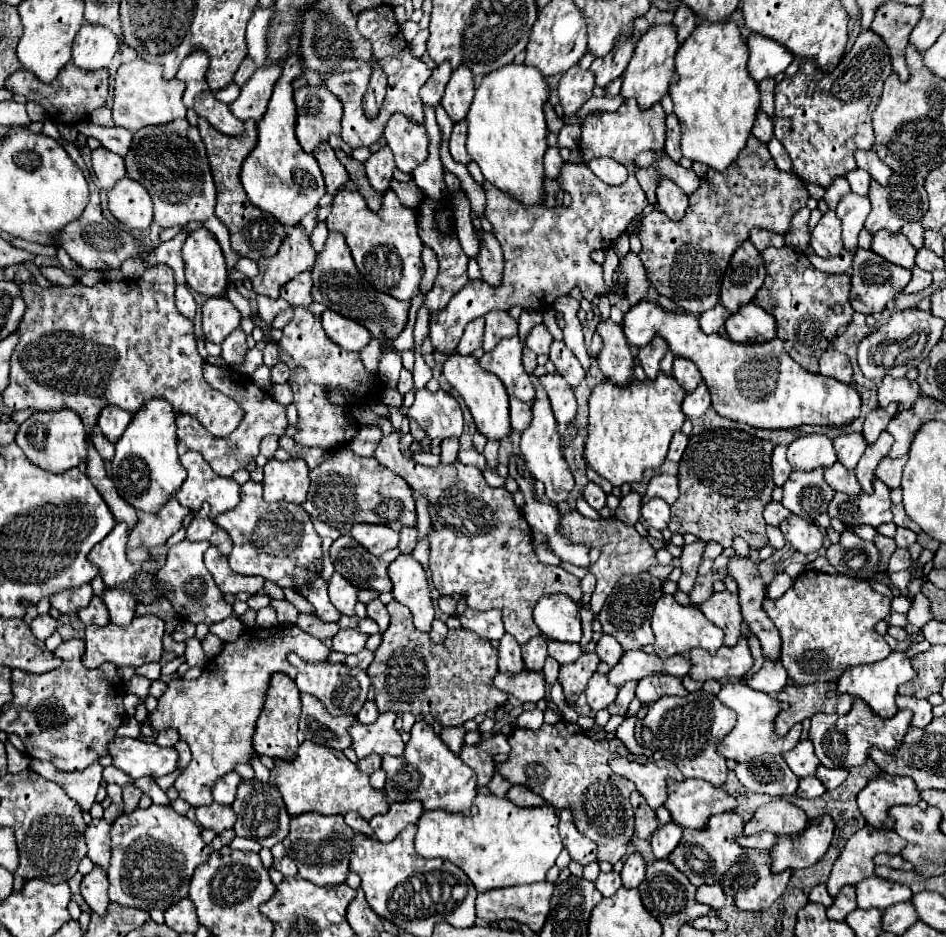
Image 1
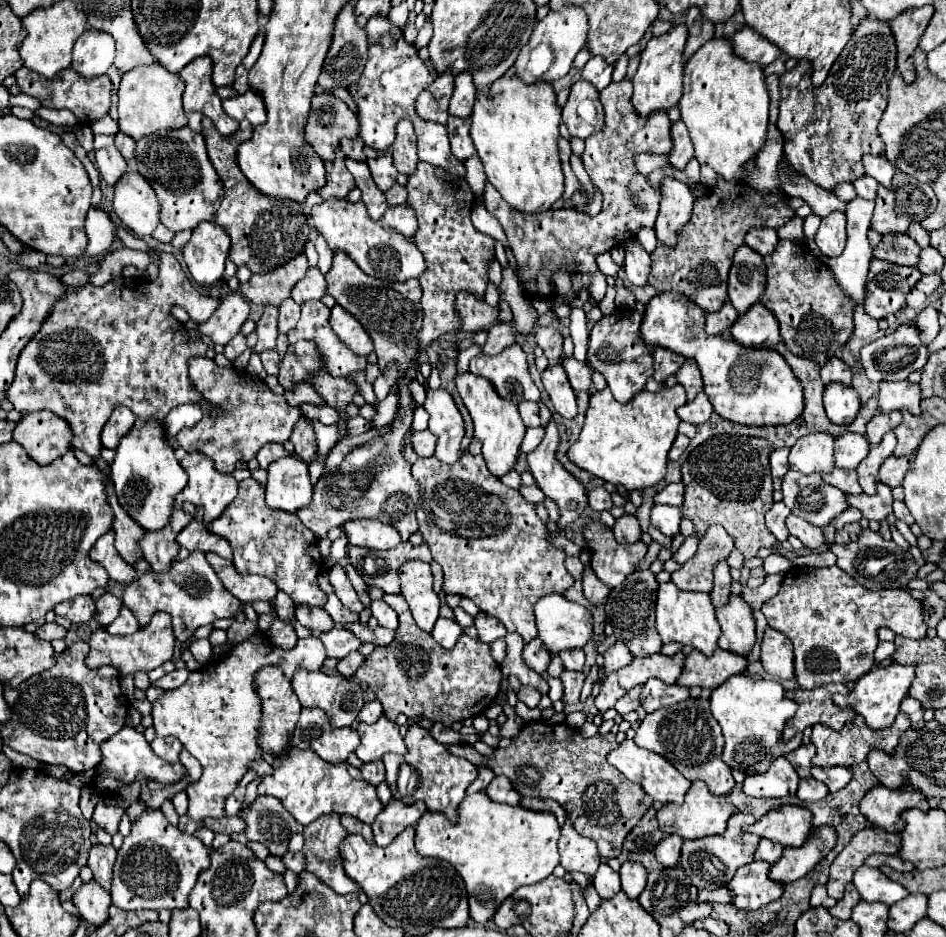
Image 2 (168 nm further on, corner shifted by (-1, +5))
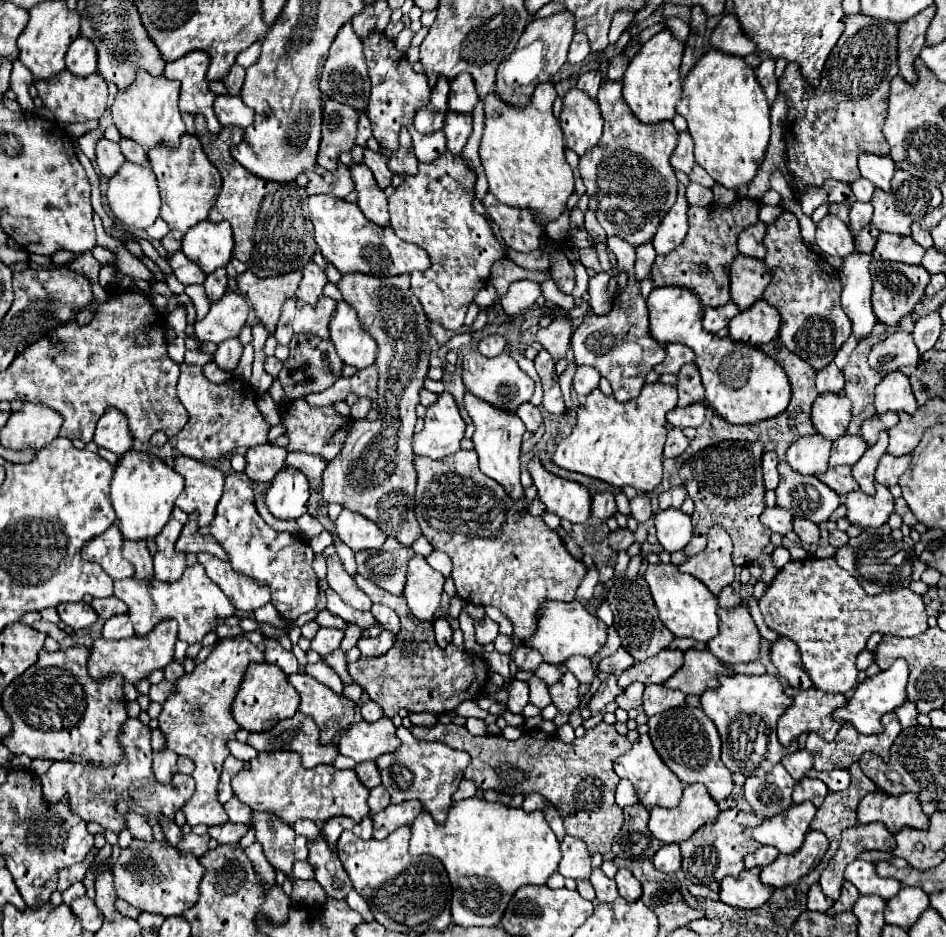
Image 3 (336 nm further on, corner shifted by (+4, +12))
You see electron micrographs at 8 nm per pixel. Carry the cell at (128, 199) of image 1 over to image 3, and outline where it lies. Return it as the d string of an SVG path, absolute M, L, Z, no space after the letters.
M125 161L119 167L119 171L109 179L109 185L107 185L107 201L109 201L109 209L113 211L113 215L125 227L129 227L133 231L147 229L159 217L159 207L161 207L159 187L157 187L157 181L155 181L153 171L149 167L145 167L145 165L133 165L133 163Z

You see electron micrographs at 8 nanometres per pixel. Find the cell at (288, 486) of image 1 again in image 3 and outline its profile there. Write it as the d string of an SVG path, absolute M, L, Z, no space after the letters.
M285 467L271 481L271 489L265 495L265 505L277 519L299 519L307 513L307 499L307 477L293 467Z

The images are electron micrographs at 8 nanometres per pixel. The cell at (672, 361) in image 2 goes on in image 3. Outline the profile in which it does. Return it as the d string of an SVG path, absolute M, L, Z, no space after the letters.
M671 343L671 345L667 345L665 349L667 349L665 361L655 367L655 371L657 371L659 375L663 375L663 373L673 373L673 375L677 375L683 365L695 361L695 353L693 353L689 347L685 347L685 345Z

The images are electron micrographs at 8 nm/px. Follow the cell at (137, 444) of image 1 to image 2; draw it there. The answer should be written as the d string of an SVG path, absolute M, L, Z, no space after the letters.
M158 418L138 422L120 440L116 448L116 458L110 466L110 478L114 482L118 502L144 530L160 530L168 524L172 502L188 482L188 476L176 460L174 448L168 442L166 428Z

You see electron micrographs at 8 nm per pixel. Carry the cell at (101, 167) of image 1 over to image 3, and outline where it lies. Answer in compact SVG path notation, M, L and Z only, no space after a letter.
M101 139L97 143L97 167L101 171L101 175L105 177L113 177L115 171L125 163L125 155L121 153L117 143L111 143L107 139Z

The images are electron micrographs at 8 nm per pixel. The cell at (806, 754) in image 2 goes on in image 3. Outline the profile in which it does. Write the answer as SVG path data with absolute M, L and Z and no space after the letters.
M797 751L793 755L783 757L783 767L791 773L791 777L795 781L801 781L805 777L805 773L809 769L813 769L813 755L809 755L809 751Z

